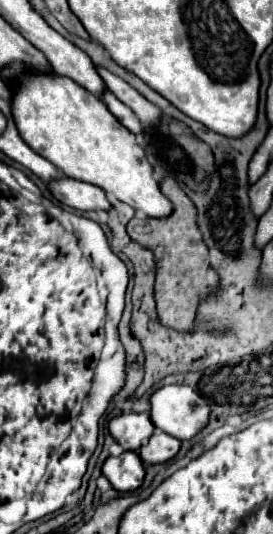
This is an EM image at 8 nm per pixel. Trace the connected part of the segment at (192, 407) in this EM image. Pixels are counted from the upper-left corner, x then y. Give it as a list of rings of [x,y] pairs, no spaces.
[[[163,386],[151,396],[151,420],[165,434],[189,440],[209,424],[209,404],[191,386]]]

